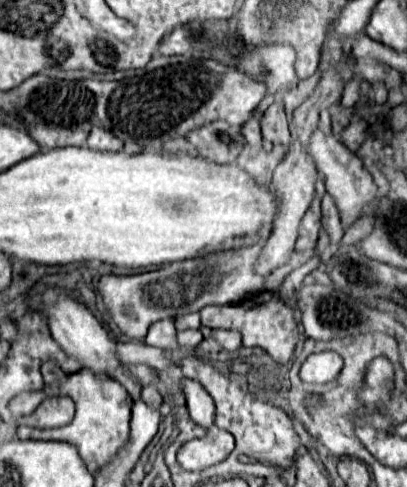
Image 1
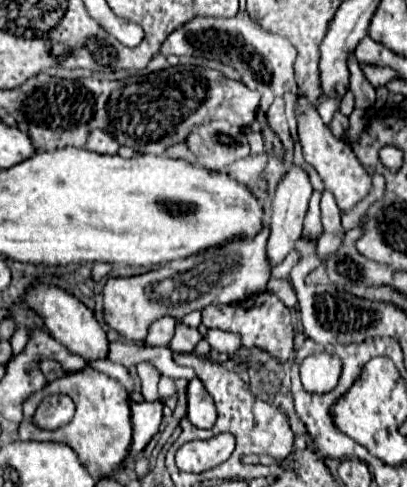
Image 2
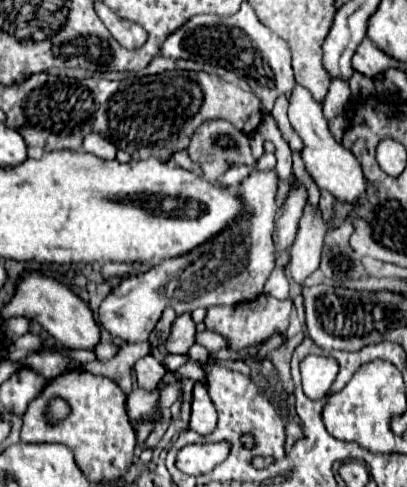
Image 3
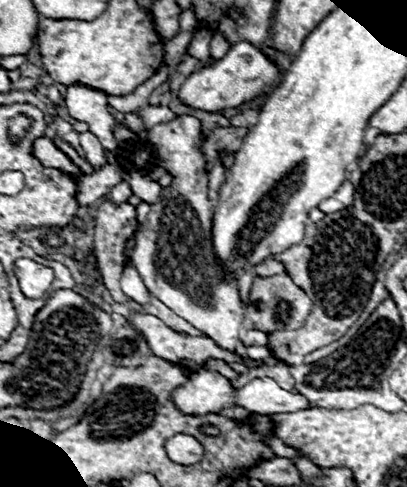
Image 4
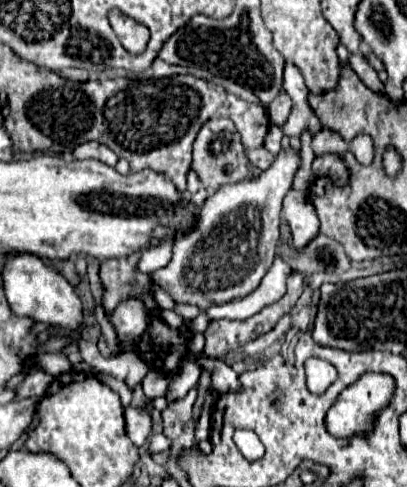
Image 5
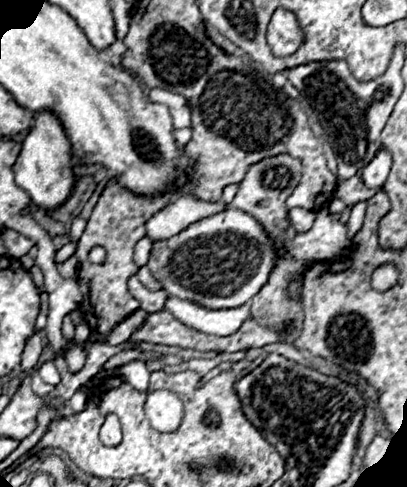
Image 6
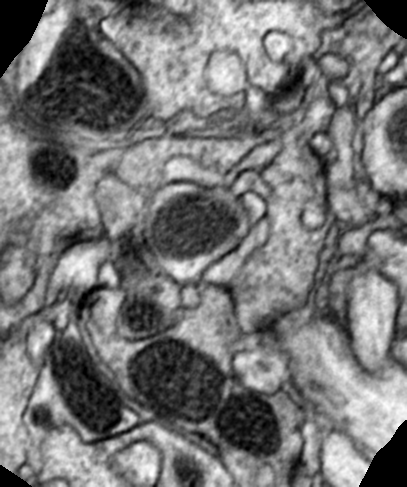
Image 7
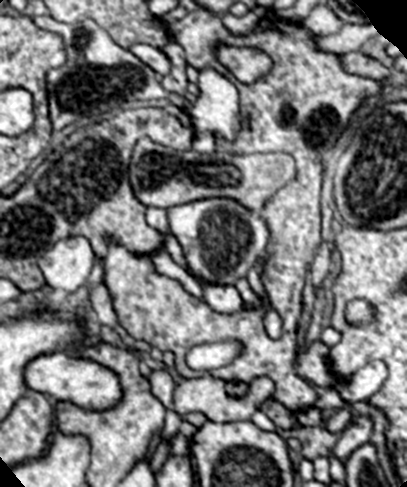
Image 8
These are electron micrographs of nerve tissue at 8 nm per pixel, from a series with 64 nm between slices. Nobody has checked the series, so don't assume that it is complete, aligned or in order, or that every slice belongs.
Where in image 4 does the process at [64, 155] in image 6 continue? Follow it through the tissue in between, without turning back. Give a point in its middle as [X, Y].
[243, 73]

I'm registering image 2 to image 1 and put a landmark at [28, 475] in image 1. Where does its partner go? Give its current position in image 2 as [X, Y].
[28, 475]

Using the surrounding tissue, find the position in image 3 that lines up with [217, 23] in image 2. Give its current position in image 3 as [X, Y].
[217, 23]

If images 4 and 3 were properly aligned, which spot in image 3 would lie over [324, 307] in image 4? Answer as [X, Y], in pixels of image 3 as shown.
[198, 108]

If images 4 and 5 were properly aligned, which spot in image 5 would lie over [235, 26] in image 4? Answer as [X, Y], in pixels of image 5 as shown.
[0, 325]

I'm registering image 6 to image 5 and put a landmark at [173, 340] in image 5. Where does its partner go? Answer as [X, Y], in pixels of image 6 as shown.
[119, 299]

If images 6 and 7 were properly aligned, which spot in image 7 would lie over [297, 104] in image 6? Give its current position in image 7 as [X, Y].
[126, 392]

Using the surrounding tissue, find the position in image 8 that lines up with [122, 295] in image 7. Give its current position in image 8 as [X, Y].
[178, 151]

